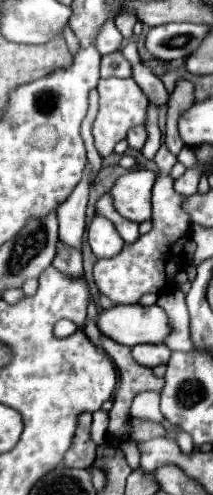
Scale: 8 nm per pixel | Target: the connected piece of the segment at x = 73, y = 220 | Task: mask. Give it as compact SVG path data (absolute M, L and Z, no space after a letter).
M87 162L81 182L57 210L59 238L65 244L77 246L77 248L81 248L81 236L85 232L85 206L87 206L87 196L89 196L91 174L93 174L93 170L91 170L91 164Z

